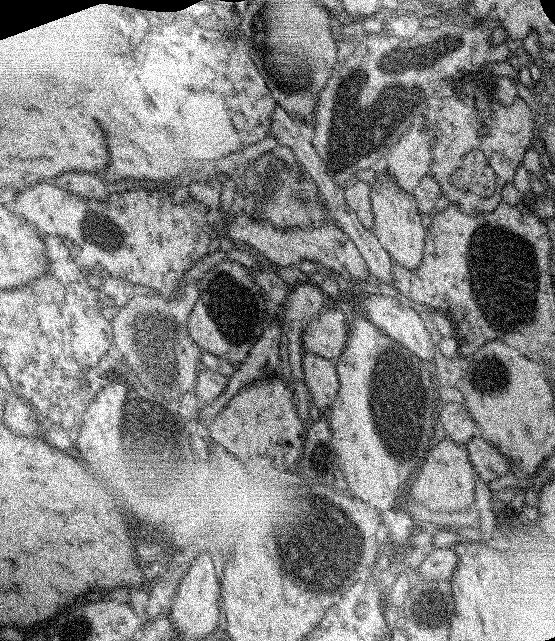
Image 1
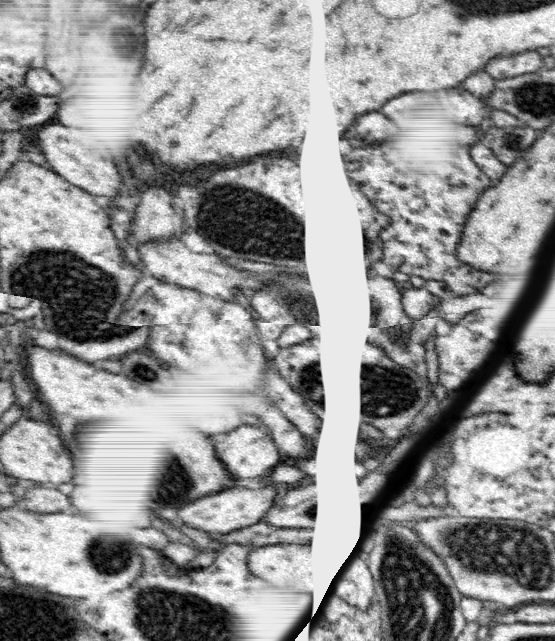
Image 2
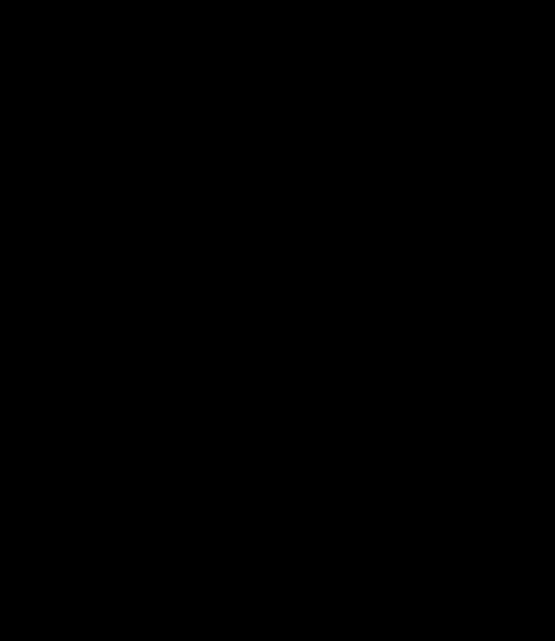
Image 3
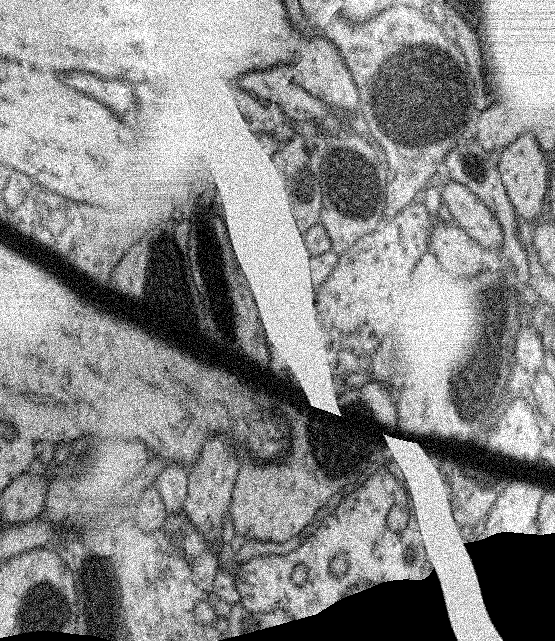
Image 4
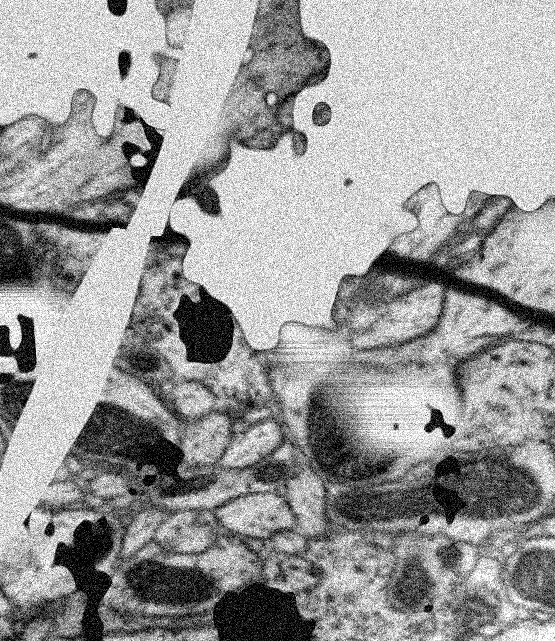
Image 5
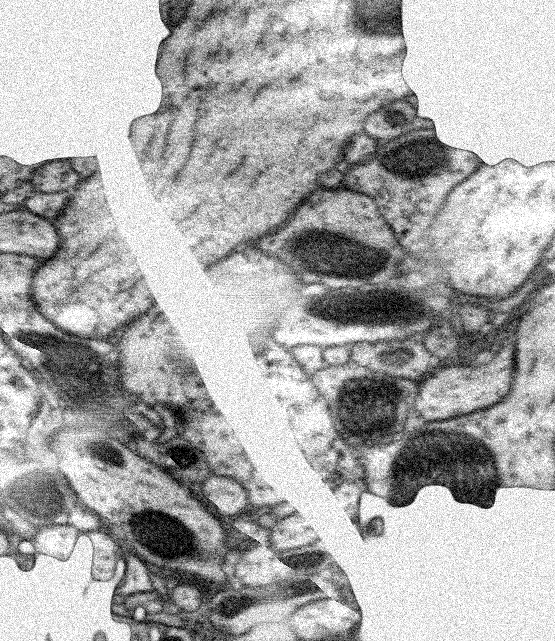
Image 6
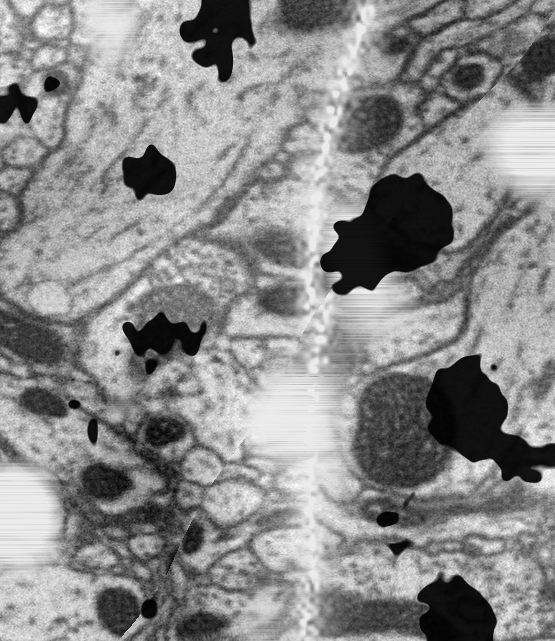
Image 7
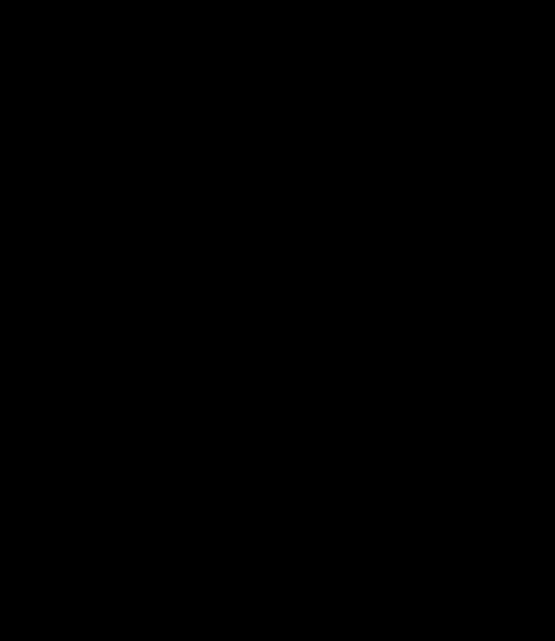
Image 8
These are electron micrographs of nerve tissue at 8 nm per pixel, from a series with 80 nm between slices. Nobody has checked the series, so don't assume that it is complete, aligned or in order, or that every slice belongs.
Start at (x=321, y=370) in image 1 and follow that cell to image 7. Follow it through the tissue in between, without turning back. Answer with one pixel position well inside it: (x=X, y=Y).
(x=203, y=467)

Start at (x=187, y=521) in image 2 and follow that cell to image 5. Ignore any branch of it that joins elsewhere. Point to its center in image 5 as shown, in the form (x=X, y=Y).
(x=246, y=449)

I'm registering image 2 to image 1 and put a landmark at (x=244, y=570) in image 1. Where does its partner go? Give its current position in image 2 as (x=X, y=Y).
(x=90, y=223)

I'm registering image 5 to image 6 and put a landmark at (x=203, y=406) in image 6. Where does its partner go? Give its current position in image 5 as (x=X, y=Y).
(x=165, y=306)

